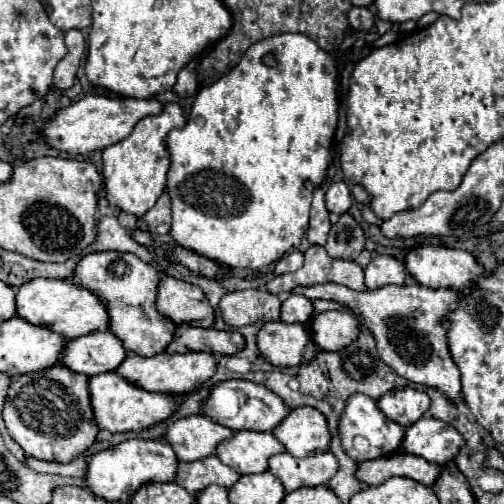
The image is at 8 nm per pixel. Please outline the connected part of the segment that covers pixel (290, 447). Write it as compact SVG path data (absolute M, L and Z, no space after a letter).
M297 407L273 429L273 435L283 443L287 453L307 457L317 451L329 451L331 431L323 413L315 407Z

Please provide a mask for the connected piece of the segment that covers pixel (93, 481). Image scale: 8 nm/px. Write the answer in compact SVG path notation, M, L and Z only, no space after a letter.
M129 439L119 443L117 447L105 449L93 455L87 463L87 487L101 499L107 501L131 501L131 493L139 489L139 485L147 485L151 481L175 481L175 469L179 469L179 459L175 457L171 445L167 441L145 441L145 439Z

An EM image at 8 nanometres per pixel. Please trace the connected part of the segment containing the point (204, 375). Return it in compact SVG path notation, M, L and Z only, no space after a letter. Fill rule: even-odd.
M163 351L163 353L159 353L155 357L149 357L149 359L141 357L141 355L135 355L135 353L129 353L127 359L117 367L117 373L121 377L125 377L127 381L139 385L145 391L171 393L171 395L189 395L217 373L217 359L211 353L171 355L171 353Z

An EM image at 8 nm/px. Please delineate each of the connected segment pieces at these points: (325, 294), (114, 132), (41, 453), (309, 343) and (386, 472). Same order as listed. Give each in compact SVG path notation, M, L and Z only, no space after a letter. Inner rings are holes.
M327 283L315 287L297 287L295 293L301 293L309 299L331 299L355 313L355 317L371 329L377 341L379 357L399 375L411 383L425 383L441 393L447 399L461 399L461 383L459 369L453 363L447 347L445 329L441 327L441 319L447 311L459 305L459 295L451 289L427 289L423 285L387 285L375 291L353 291L343 285Z
M85 95L83 99L71 103L69 107L61 109L47 129L43 131L47 145L67 151L71 155L87 155L97 149L105 149L127 137L135 123L149 115L159 115L163 111L163 103L157 99L109 99L103 95Z
M65 365L13 377L3 419L9 435L21 445L25 455L53 463L71 463L97 441L99 427L95 425L87 381L87 375L75 373Z
M265 323L257 335L257 343L261 355L277 367L297 367L301 363L313 361L317 353L317 345L311 339L309 327L299 323Z
M395 453L389 457L379 457L361 463L357 479L367 487L371 487L381 485L391 477L409 477L425 487L431 487L439 479L439 473L441 469L437 465L431 465L429 461L423 461L423 457L415 457L409 453Z

